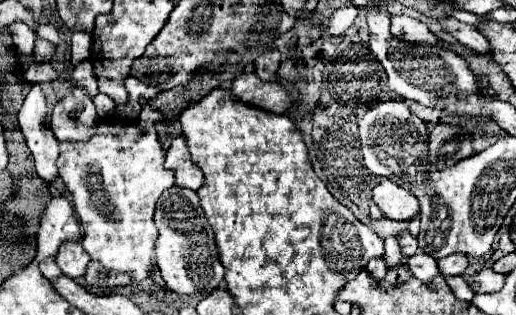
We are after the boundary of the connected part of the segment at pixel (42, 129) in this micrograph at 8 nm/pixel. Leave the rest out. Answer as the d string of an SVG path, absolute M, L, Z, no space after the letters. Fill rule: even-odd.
M32 83L30 93L24 99L24 105L18 113L18 125L26 139L28 149L32 151L38 175L46 183L52 183L52 179L58 175L56 171L58 141L52 129L46 125L46 113L48 107L46 107L46 95L42 83Z

